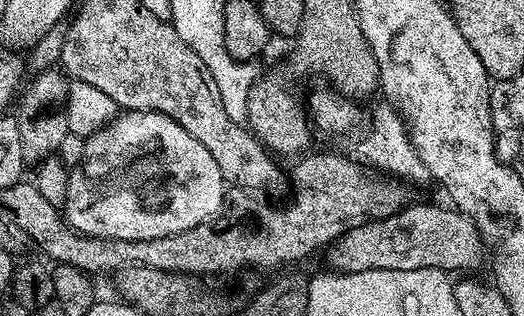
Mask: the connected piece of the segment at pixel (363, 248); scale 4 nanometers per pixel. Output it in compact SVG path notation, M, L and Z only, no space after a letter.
M414 204L409 206L403 206L396 214L392 214L388 218L383 220L373 220L367 224L361 224L356 226L352 230L348 230L344 236L341 236L339 240L334 241L332 247L329 249L330 260L335 269L344 272L359 272L360 270L424 270L425 268L439 268L442 273L451 274L451 272L458 272L461 268L474 268L482 260L482 255L485 254L486 248L488 252L487 241L482 239L482 235L478 232L478 227L471 222L463 212L459 212L457 208L453 206L445 206L441 208L438 204Z

